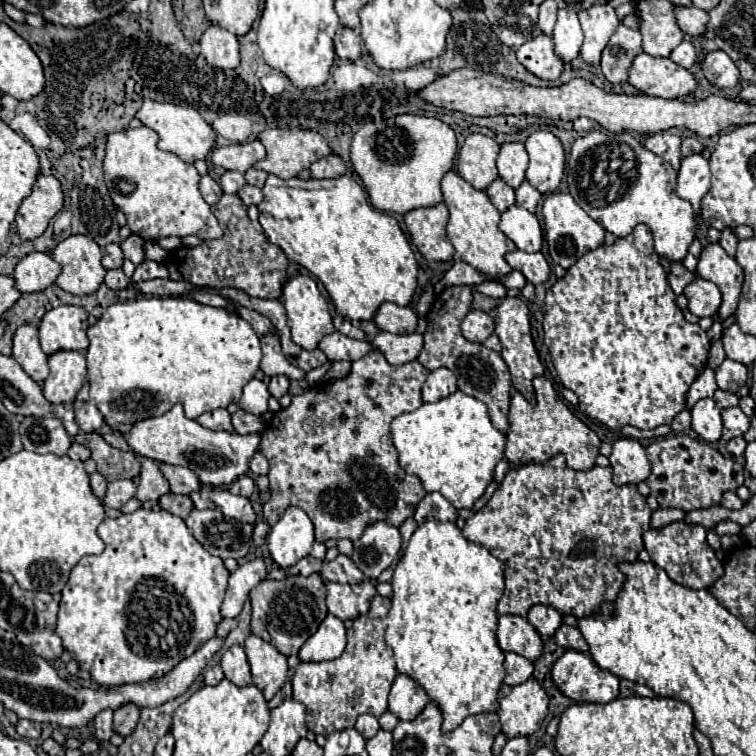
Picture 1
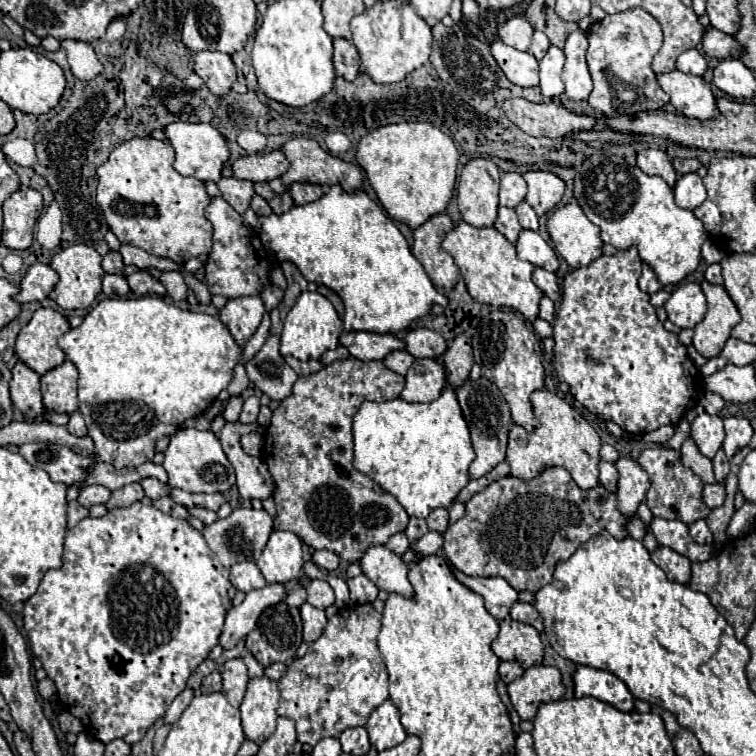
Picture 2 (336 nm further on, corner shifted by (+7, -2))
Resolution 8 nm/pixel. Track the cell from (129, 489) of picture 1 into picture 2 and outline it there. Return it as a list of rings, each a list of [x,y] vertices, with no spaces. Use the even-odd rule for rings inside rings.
[[[87,485],[79,491],[79,497],[77,497],[77,503],[83,505],[83,507],[91,507],[91,505],[97,505],[97,503],[107,503],[107,499],[111,497],[111,491],[105,489],[103,485]]]

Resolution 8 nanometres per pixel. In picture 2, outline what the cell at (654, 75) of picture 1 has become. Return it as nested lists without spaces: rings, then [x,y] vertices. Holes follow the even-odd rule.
[[[671,71],[657,75],[661,89],[671,97],[671,105],[685,117],[713,119],[719,115],[711,85],[703,77]]]

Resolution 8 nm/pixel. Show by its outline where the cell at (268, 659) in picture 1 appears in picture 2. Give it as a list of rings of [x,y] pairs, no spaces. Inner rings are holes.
[[[255,677],[249,681],[245,699],[241,703],[241,721],[245,737],[261,745],[275,731],[277,721],[277,705],[279,705],[279,689],[277,683],[269,677]]]

